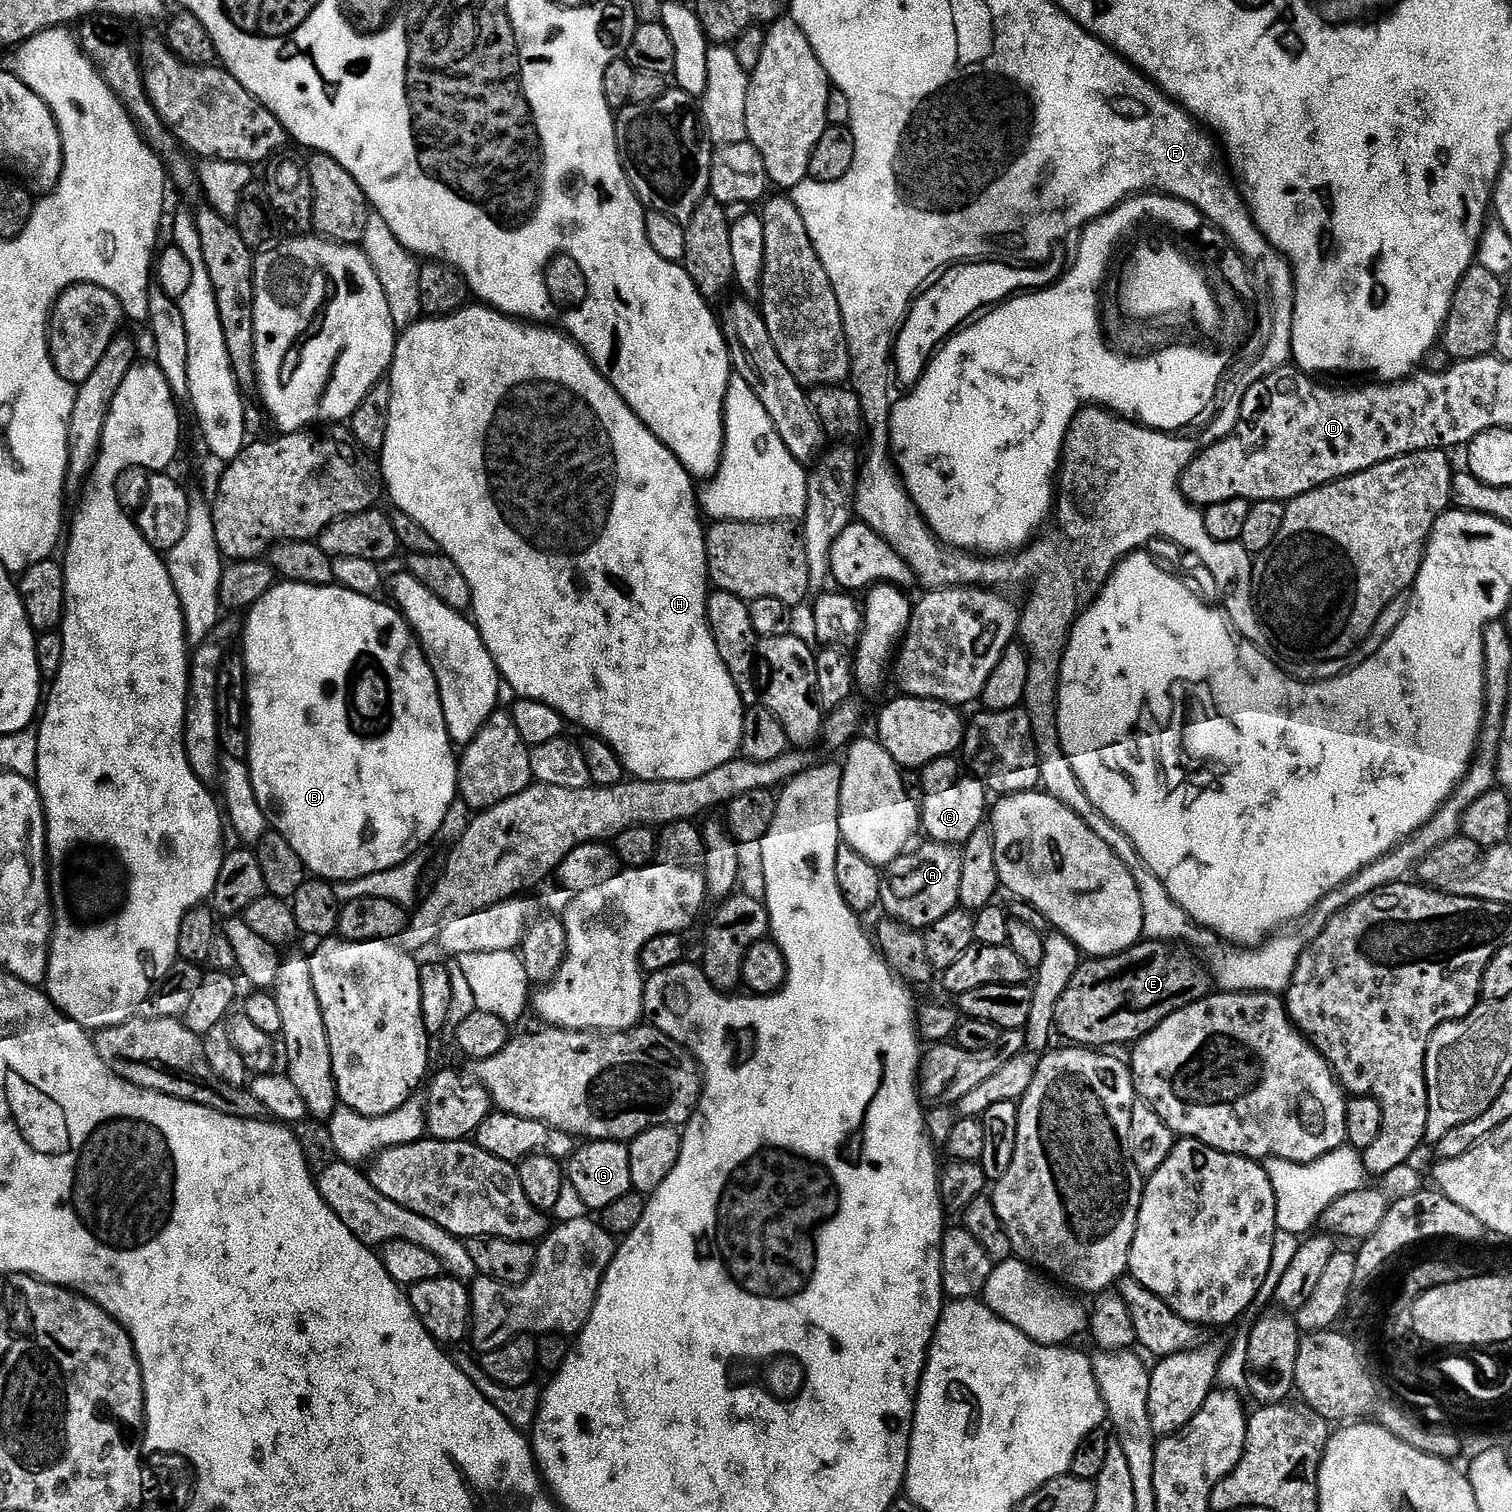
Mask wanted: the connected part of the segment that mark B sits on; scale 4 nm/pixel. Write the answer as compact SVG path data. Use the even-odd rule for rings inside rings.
M280 582L273 586L253 608L248 609L246 619L242 624L242 641L244 640L242 659L246 669L246 711L248 713L248 759L246 763L252 775L252 785L254 786L254 794L258 798L258 806L264 811L264 819L270 825L271 831L278 833L292 847L294 854L298 854L298 858L304 863L305 869L313 877L323 878L329 882L347 882L349 880L357 880L363 876L369 876L370 874L378 874L379 872L391 873L399 864L404 864L407 860L413 859L417 855L416 851L423 844L430 843L439 834L440 827L443 826L444 819L448 816L448 807L454 802L457 803L458 800L456 790L458 756L454 751L454 745L446 726L446 714L442 710L442 698L440 697L434 670L428 664L428 659L424 656L423 650L420 649L412 629L408 627L408 621L404 619L403 615L391 603L388 603L389 605L379 604L378 601L379 599L363 596L362 594L354 594L350 590L339 586L319 588L309 584Z

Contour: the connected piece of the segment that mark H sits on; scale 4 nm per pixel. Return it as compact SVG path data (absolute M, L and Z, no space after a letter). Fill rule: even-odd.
M465 306L453 316L447 318L421 318L409 328L399 333L396 341L396 353L392 359L390 369L390 383L392 385L392 397L390 398L390 422L386 426L386 442L384 451L379 453L378 460L384 467L384 480L388 483L388 492L392 495L395 507L401 512L410 514L430 538L434 538L437 549L449 556L462 570L462 578L472 591L471 615L474 617L476 629L480 631L480 637L488 652L494 658L496 668L500 671L503 683L508 684L517 693L517 697L525 700L537 700L554 710L558 710L569 725L577 724L588 734L595 734L600 740L604 740L614 750L622 762L625 773L637 780L689 780L698 778L702 774L710 774L718 766L737 759L742 742L742 722L746 706L738 694L738 686L734 686L734 678L730 678L730 670L726 670L726 662L722 662L722 654L718 654L718 646L714 642L714 634L708 625L708 593L710 581L708 578L708 555L706 554L706 528L700 525L702 512L698 507L698 488L694 485L694 478L678 462L678 458L667 448L659 438L645 426L639 418L630 410L630 406L610 386L610 382L592 365L588 356L575 344L563 331L549 330L544 326L525 326L515 319L509 318L502 312L487 306Z

